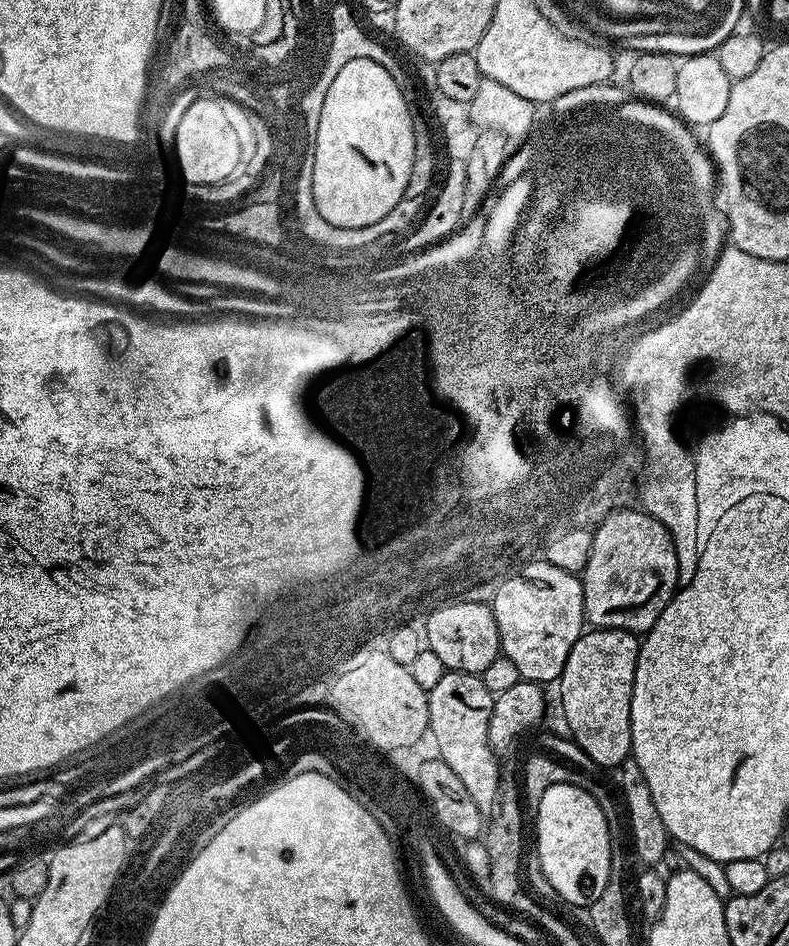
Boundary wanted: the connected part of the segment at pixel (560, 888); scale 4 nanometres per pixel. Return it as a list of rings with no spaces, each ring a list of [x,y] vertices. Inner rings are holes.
[[[555,784],[542,794],[534,806],[536,812],[536,856],[540,859],[540,868],[548,879],[548,884],[568,904],[587,906],[595,902],[598,894],[606,890],[610,870],[614,867],[612,860],[612,836],[608,833],[608,820],[604,817],[605,805],[595,800],[579,784]]]

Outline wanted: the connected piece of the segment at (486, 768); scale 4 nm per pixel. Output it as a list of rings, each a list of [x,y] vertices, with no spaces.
[[[445,671],[444,677],[438,682],[438,686],[434,686],[434,690],[430,690],[427,694],[430,736],[436,739],[436,748],[440,751],[437,752],[439,759],[444,760],[446,766],[450,766],[450,770],[454,770],[454,774],[458,774],[458,778],[462,778],[462,786],[466,786],[470,798],[474,798],[474,802],[480,809],[490,809],[498,790],[500,772],[498,757],[492,751],[488,741],[488,723],[490,722],[494,699],[492,693],[486,690],[486,686],[479,676],[472,676],[468,672]]]

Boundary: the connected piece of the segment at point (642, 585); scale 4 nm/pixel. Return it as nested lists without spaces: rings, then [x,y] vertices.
[[[624,506],[612,519],[606,518],[598,526],[598,534],[590,546],[590,556],[586,558],[580,585],[584,595],[584,619],[592,628],[613,628],[637,634],[649,632],[678,591],[676,576],[681,575],[681,568],[671,534],[662,522],[643,510],[635,510]]]

